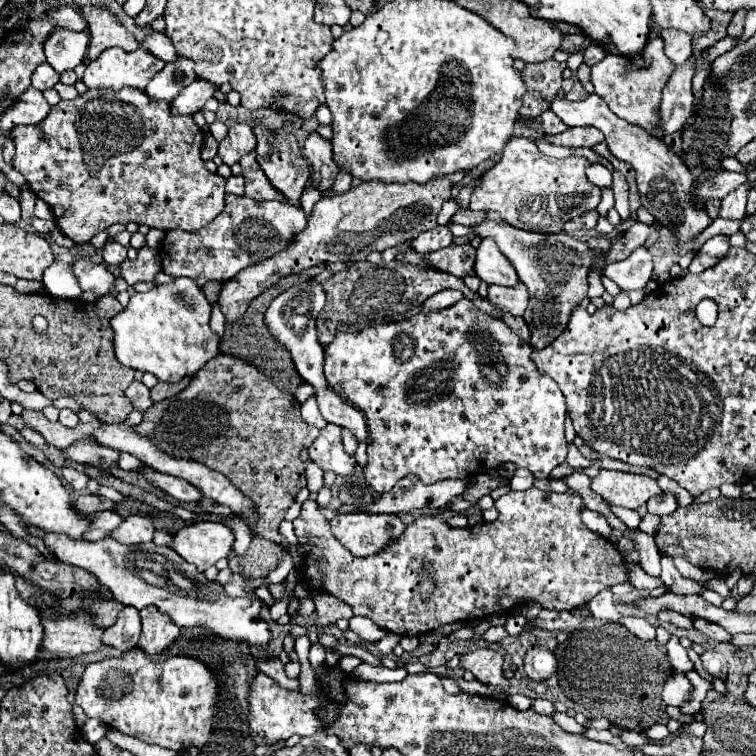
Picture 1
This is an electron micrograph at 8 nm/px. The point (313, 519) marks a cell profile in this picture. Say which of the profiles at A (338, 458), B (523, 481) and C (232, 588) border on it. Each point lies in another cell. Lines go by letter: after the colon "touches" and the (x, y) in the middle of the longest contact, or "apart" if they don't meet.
A: apart
B: touches (522, 490)
C: apart

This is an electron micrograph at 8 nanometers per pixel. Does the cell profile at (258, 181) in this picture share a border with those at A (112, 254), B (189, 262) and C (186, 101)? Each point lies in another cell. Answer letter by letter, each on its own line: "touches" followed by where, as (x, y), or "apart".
A: apart
B: touches (265, 200)
C: apart

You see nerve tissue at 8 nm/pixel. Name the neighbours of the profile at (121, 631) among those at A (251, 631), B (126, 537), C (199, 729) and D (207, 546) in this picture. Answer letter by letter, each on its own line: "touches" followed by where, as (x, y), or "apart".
A: touches (131, 605)
B: apart
C: touches (128, 651)
D: apart

